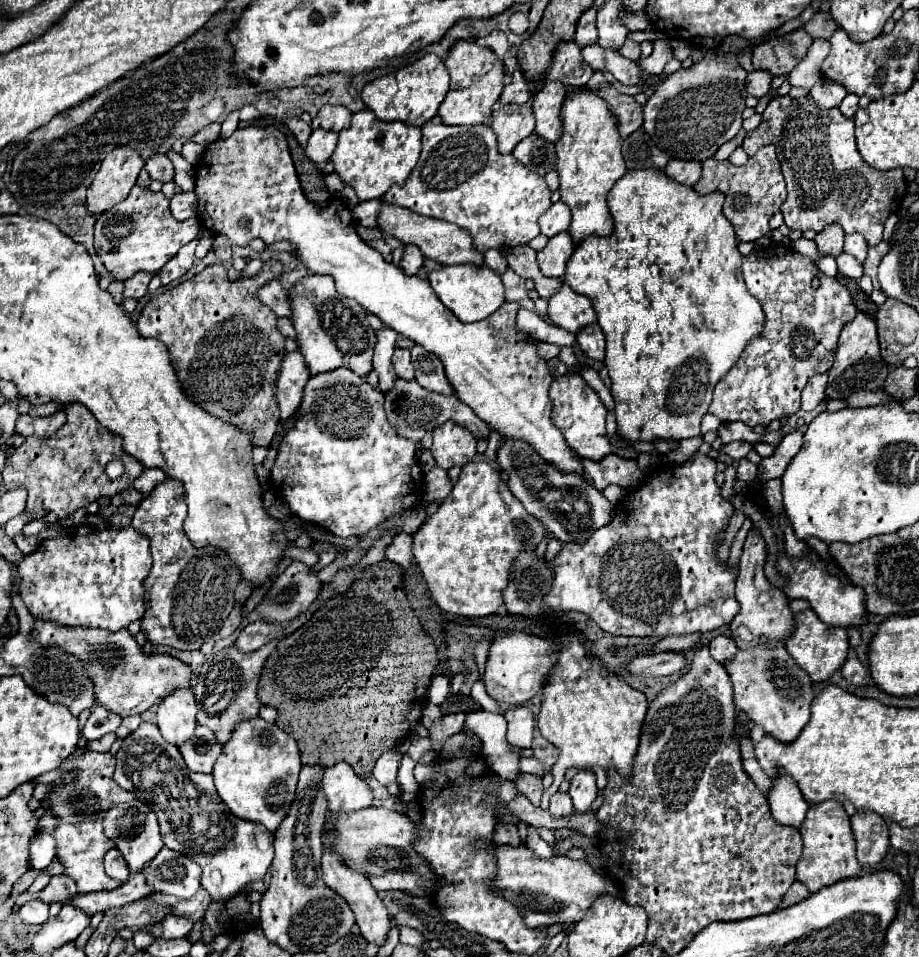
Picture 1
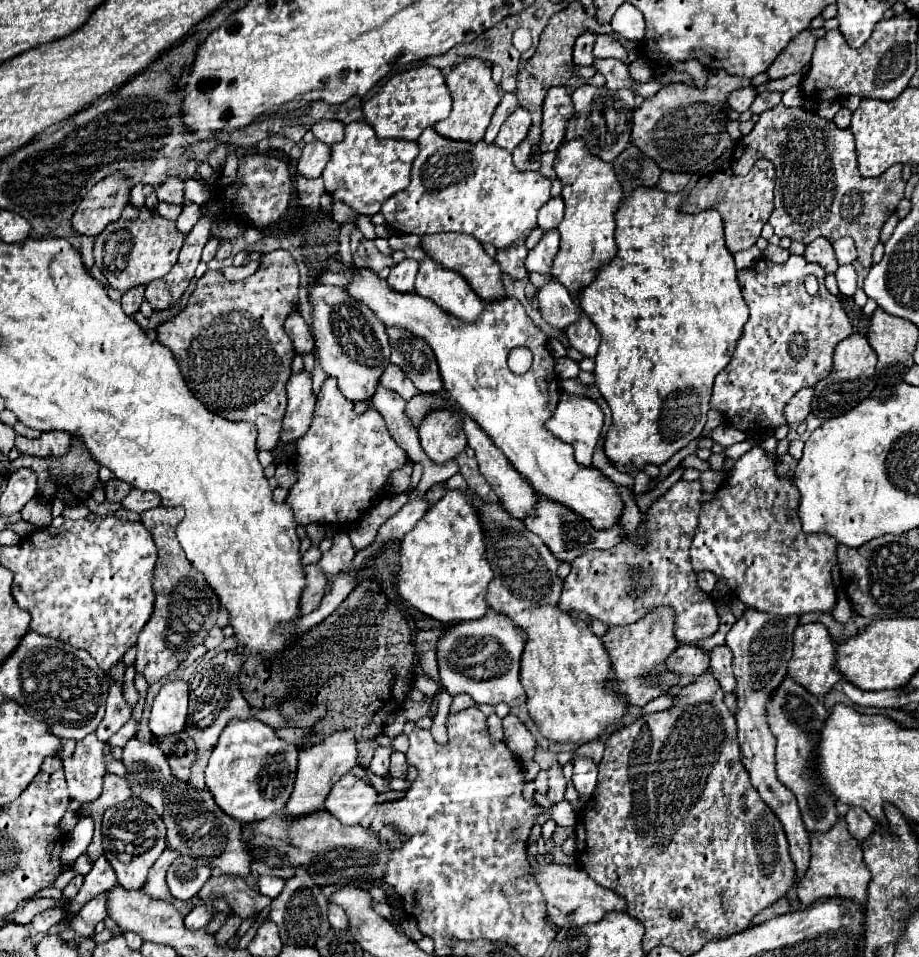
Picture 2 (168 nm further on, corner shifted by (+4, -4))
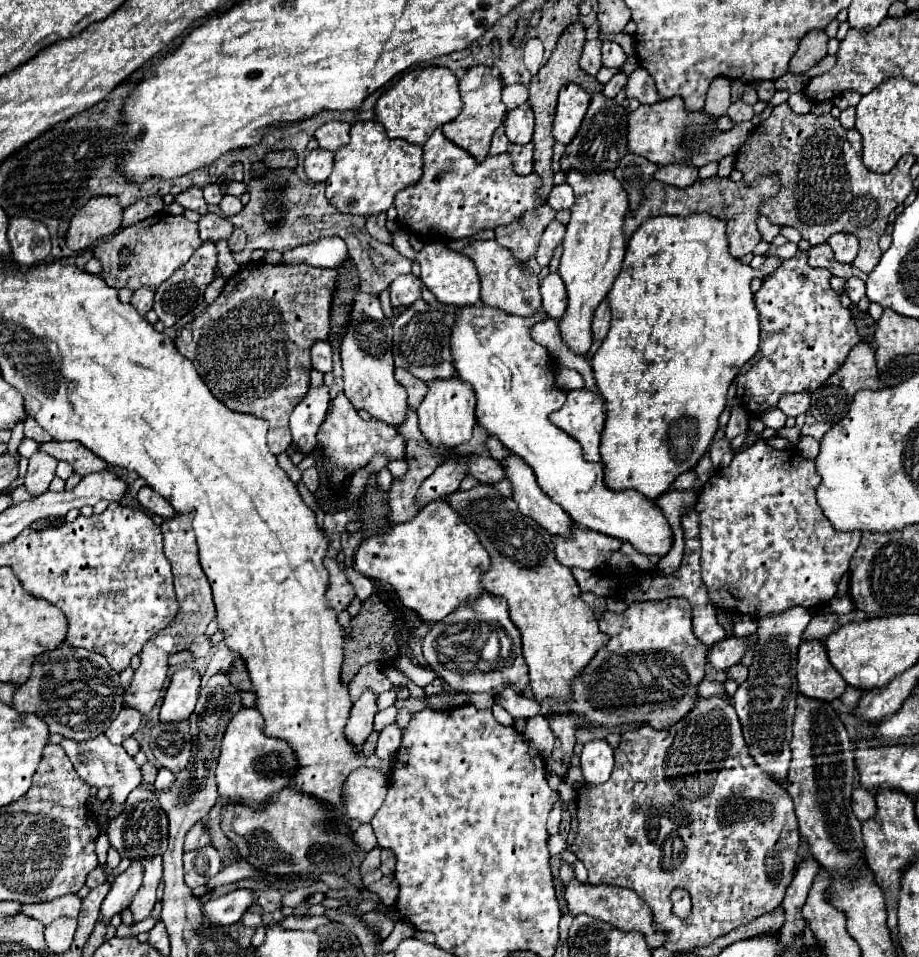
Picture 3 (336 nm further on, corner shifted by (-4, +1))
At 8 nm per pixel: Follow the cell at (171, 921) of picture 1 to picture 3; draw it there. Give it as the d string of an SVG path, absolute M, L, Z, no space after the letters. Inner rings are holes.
M236 889L228 895L210 897L202 903L202 921L230 927L240 921L240 917L252 903L252 893L248 889Z

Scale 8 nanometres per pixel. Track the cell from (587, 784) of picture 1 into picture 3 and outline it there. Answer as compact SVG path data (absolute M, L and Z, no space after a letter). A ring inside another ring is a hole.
M588 741L582 749L580 759L586 783L600 785L608 781L614 767L614 757L612 757L612 747L606 741Z

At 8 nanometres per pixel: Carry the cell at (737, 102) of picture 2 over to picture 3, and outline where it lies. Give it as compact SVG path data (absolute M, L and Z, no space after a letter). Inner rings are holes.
M738 99L728 107L728 115L732 117L734 123L744 123L744 121L750 121L754 117L754 111L752 111L752 105Z

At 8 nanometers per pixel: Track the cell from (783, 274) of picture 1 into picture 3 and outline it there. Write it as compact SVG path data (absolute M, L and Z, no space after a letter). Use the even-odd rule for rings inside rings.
M798 251L792 259L762 279L762 287L754 293L760 313L760 349L756 363L740 371L734 385L744 387L742 407L750 417L760 417L778 405L778 399L788 393L818 389L830 375L834 375L846 361L850 349L860 341L854 319L842 307L838 295L830 287L828 269L814 269L808 265L808 255Z

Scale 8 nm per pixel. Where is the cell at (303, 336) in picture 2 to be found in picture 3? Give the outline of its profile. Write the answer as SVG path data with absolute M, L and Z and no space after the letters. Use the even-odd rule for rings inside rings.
M316 341L310 349L312 357L312 367L318 369L320 373L332 371L332 347L328 341Z

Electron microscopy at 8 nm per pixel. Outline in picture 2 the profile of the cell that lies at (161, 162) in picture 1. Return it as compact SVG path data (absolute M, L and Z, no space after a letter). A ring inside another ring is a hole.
M168 178L168 182L164 182L158 190L156 196L160 202L168 202L168 204L178 204L184 206L184 182L180 178Z

